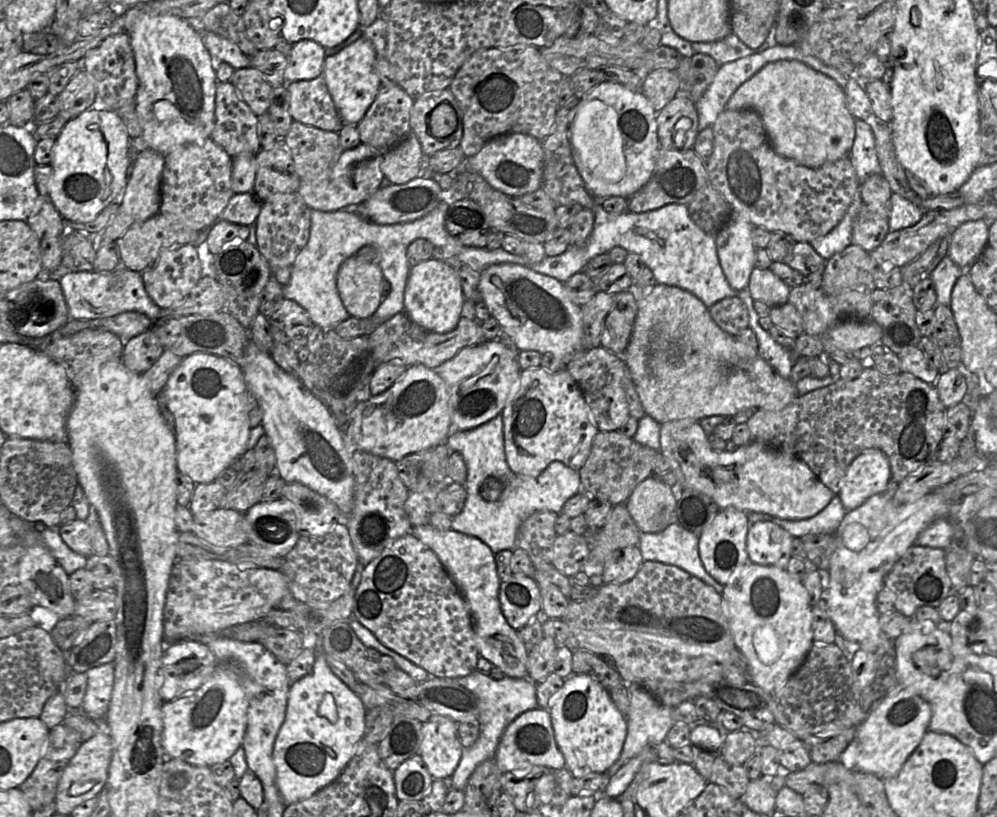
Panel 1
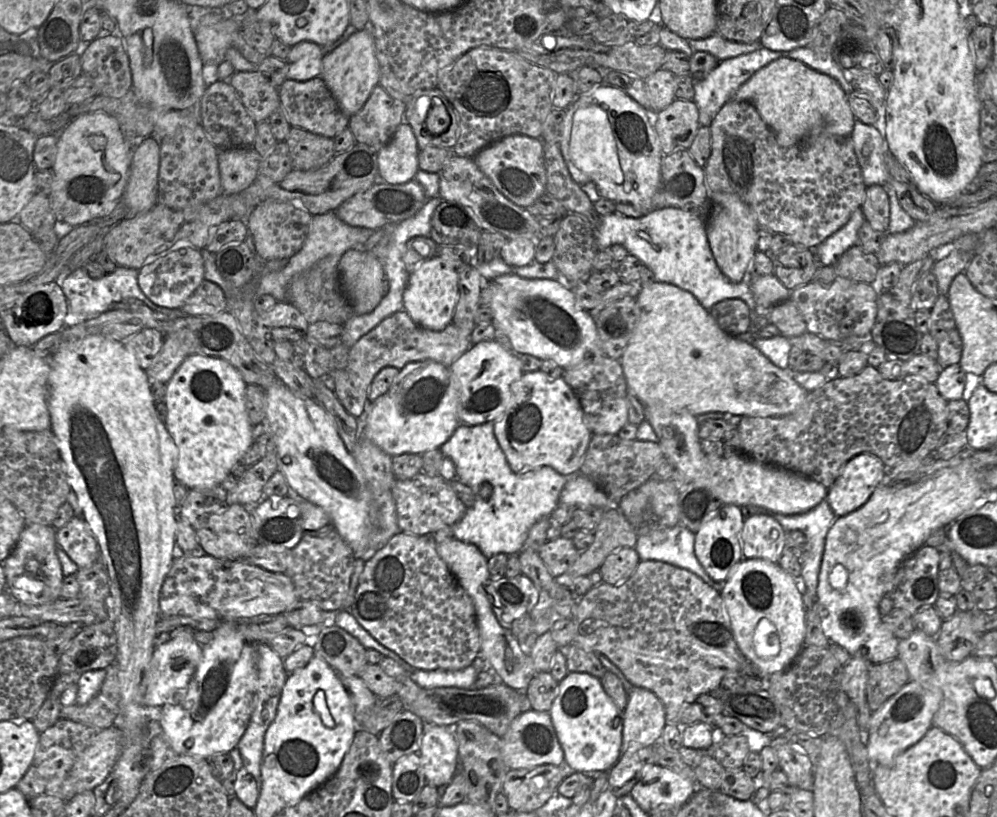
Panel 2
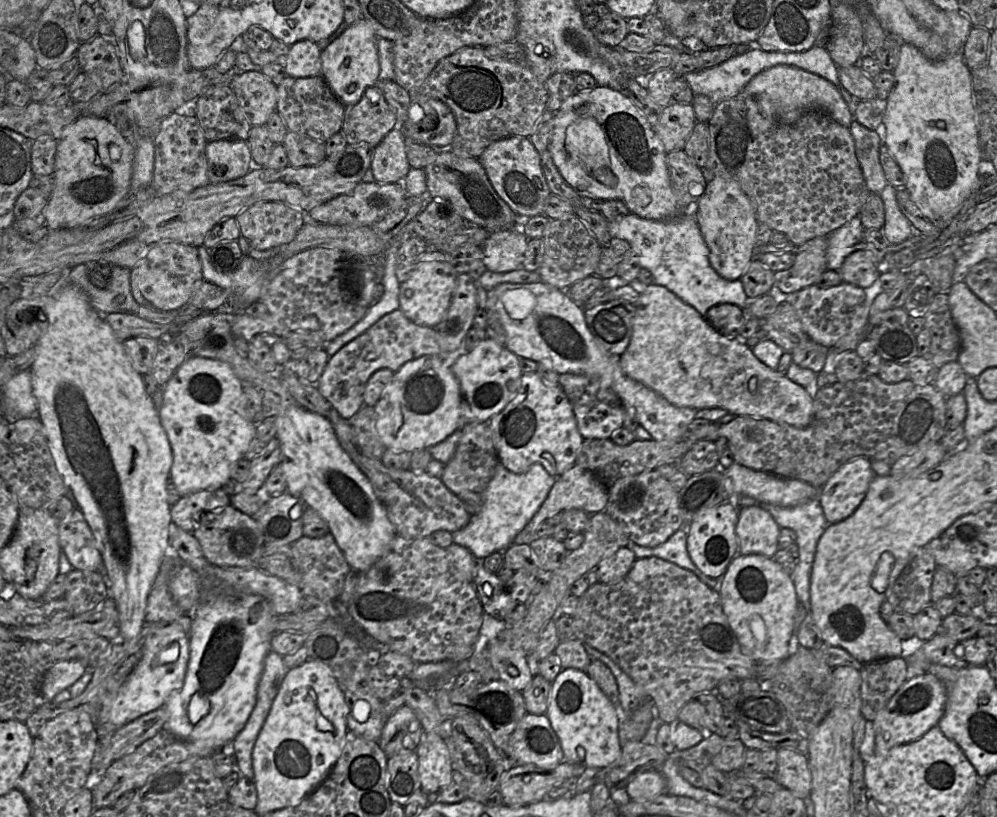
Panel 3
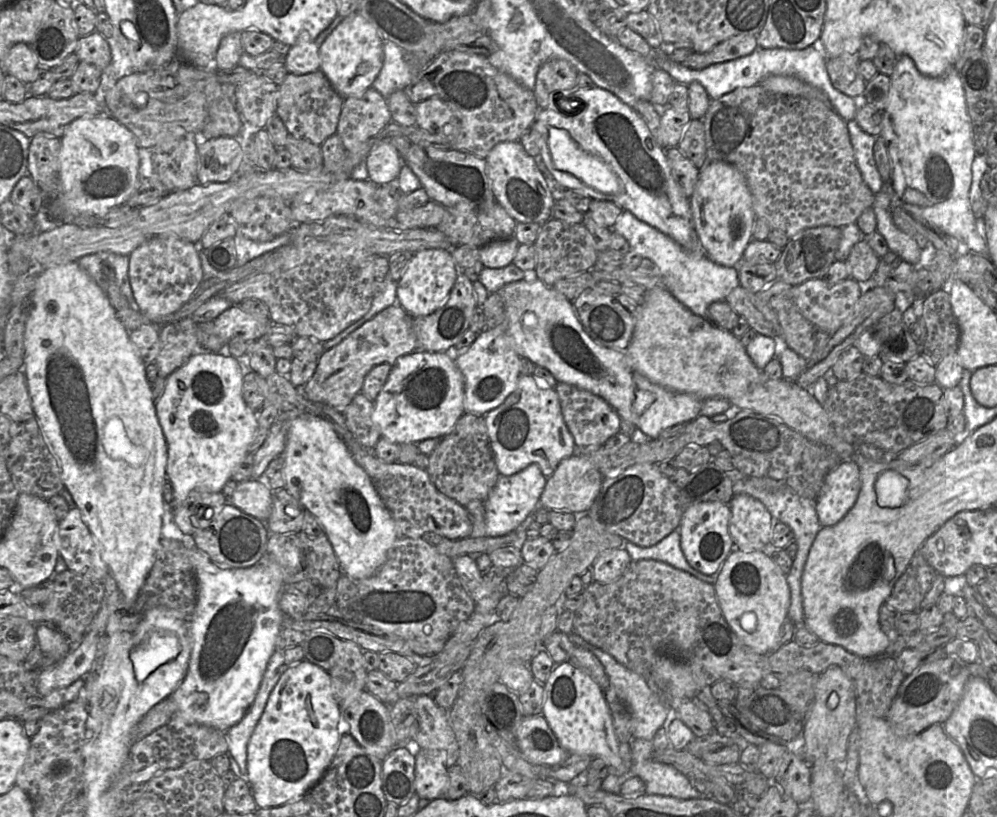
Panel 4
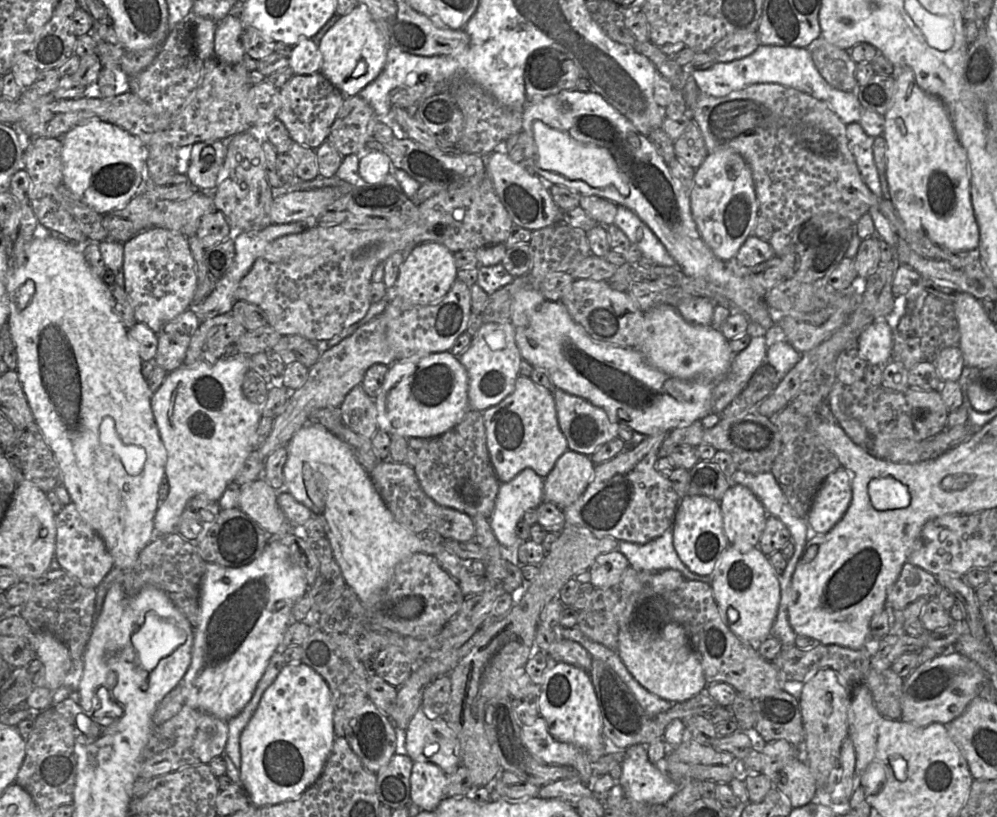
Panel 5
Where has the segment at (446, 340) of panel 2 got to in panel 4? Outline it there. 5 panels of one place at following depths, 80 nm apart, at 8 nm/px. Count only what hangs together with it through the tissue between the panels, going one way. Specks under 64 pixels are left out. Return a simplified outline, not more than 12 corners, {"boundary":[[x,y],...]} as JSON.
{"boundary":[[399,304],[323,352],[301,388],[343,413],[373,367],[417,351]]}

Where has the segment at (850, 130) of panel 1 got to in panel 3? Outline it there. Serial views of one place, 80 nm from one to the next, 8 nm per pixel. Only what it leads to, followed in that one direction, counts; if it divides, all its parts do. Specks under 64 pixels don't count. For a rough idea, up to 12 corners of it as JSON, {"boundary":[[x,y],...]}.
{"boundary":[[788,65],[741,91],[762,114],[793,123],[819,110],[850,127],[854,114],[828,80]]}

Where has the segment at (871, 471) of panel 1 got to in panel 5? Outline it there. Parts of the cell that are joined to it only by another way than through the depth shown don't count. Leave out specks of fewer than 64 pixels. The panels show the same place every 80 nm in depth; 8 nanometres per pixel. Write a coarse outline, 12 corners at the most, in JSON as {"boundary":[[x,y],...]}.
{"boundary":[[851,475],[823,481],[807,515],[811,533],[829,532],[847,511]]}

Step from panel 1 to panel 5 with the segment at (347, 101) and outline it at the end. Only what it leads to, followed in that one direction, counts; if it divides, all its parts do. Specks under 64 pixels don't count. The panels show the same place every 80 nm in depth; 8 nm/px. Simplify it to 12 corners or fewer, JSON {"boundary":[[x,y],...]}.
{"boundary":[[365,4],[319,43],[321,72],[344,96],[382,72],[389,44]]}

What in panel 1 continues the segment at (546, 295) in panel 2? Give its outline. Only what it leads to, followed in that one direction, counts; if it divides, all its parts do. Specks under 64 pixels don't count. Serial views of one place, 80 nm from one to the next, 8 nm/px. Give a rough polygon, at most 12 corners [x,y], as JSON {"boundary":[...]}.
{"boundary":[[501,263],[480,272],[490,315],[520,351],[568,362],[581,306],[561,281]]}

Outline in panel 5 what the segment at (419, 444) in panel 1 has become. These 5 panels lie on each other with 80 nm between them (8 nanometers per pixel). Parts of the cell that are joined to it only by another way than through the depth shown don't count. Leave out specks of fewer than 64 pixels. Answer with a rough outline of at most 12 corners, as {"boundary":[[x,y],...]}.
{"boundary":[[450,351],[396,361],[378,430],[433,439],[470,410]]}

